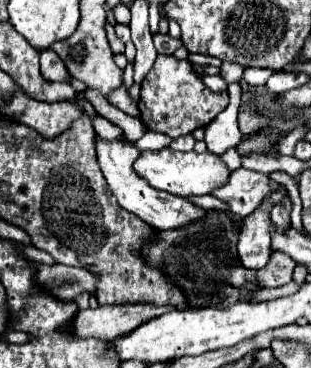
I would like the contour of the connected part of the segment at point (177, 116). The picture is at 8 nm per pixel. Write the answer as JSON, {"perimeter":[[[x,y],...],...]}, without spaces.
{"perimeter":[[[159,55],[153,69],[141,83],[141,99],[139,99],[141,121],[145,123],[147,129],[165,133],[171,139],[189,135],[195,129],[209,125],[227,105],[229,105],[227,91],[215,95],[203,83],[203,79],[197,73],[193,73],[189,61],[175,59],[173,55]]]}

